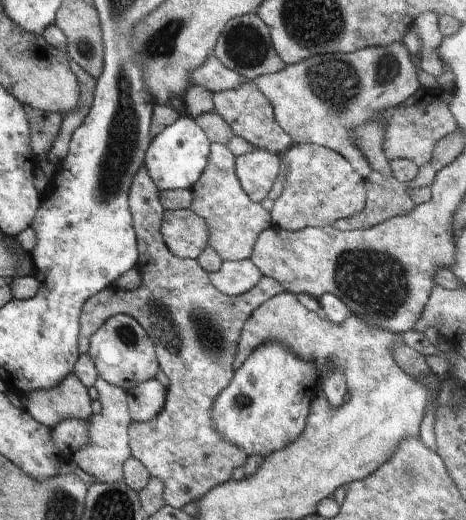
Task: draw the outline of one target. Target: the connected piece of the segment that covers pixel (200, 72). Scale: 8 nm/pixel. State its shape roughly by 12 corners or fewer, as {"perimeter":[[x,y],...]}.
{"perimeter":[[212,53],[190,73],[193,85],[212,93],[236,90],[247,81]]}

